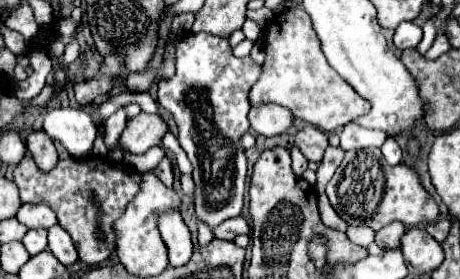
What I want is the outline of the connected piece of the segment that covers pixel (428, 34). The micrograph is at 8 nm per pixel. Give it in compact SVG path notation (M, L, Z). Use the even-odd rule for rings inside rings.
M429 19L429 21L423 25L423 39L421 39L421 43L419 43L415 49L417 49L419 53L425 53L425 51L433 45L435 35L437 35L437 29L435 29L435 25L433 25L433 19Z

